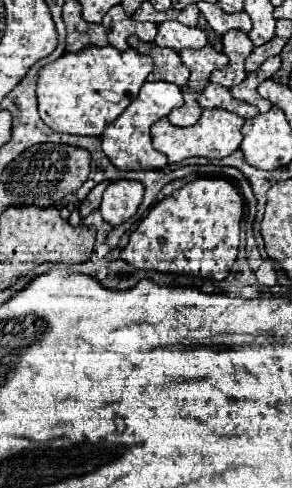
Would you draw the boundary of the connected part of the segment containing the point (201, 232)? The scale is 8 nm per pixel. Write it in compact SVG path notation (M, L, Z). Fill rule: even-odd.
M198 177L150 209L136 231L132 231L120 257L136 269L222 281L236 261L242 209L240 191L226 179Z

